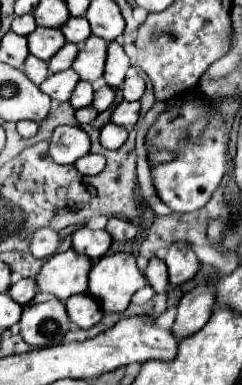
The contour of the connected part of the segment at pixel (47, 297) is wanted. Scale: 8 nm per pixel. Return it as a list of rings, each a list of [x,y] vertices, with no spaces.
[[[36,294],[22,310],[20,334],[30,346],[54,346],[60,344],[70,330],[70,318],[64,302],[52,294]]]

